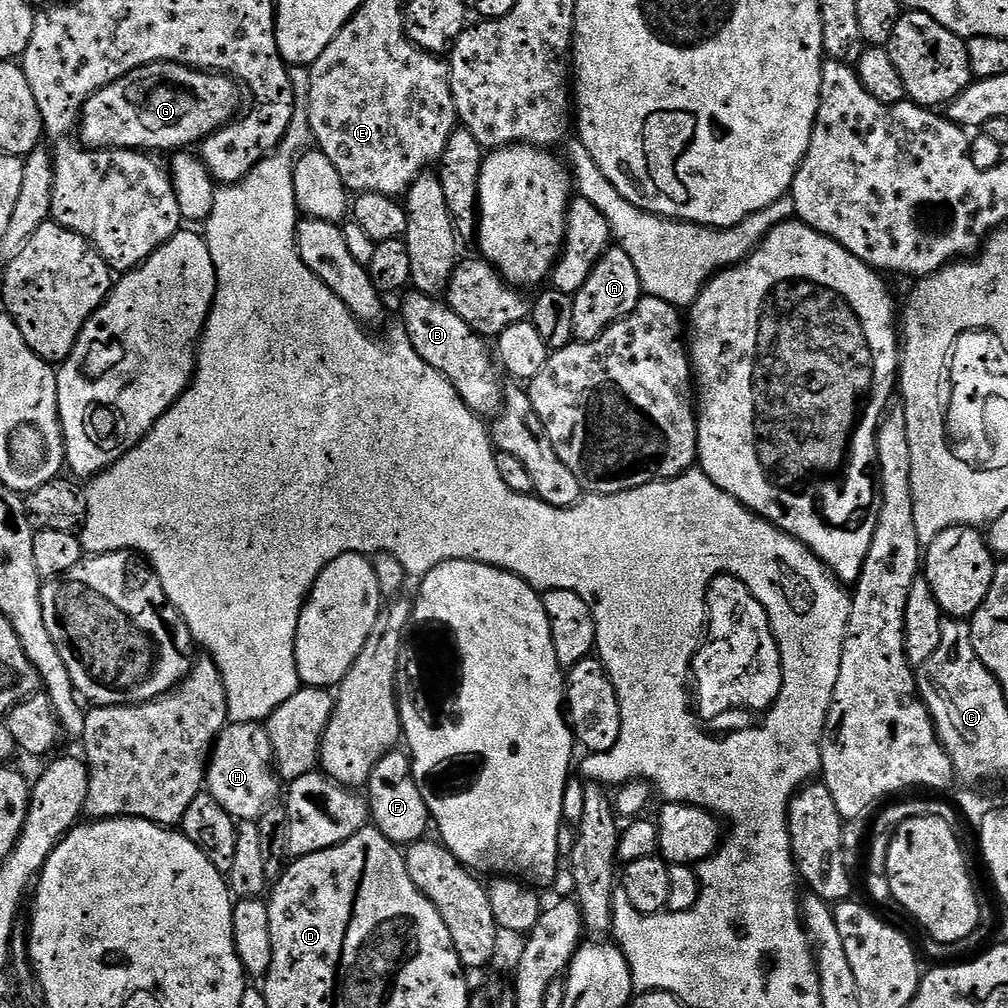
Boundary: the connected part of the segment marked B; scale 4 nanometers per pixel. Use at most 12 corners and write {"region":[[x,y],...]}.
{"region":[[405,291],[402,328],[475,416],[505,385],[485,337],[443,299]]}

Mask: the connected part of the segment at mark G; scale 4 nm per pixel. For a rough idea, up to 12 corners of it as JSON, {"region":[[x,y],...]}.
{"region":[[174,60],[84,103],[93,150],[188,150],[237,119],[241,85]]}

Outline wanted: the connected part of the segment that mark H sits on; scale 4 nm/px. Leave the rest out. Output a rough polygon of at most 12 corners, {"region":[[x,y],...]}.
{"region":[[229,723],[206,792],[240,822],[281,795],[263,723]]}

